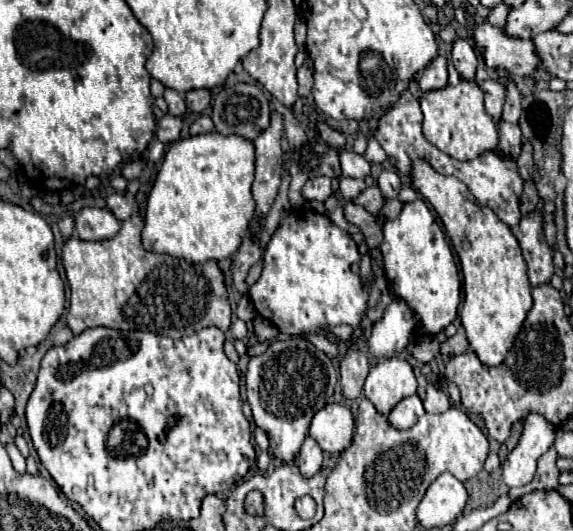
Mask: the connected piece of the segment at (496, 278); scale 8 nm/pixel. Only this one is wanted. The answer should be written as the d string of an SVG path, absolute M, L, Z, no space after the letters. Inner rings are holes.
M416 161L410 177L420 195L436 209L452 247L458 253L464 277L460 321L466 329L468 343L484 365L498 367L512 349L526 313L532 309L532 287L520 245L510 227L504 225L490 209L478 207L470 197L468 187L456 177L436 173L426 161ZM468 205L472 209L468 209Z

